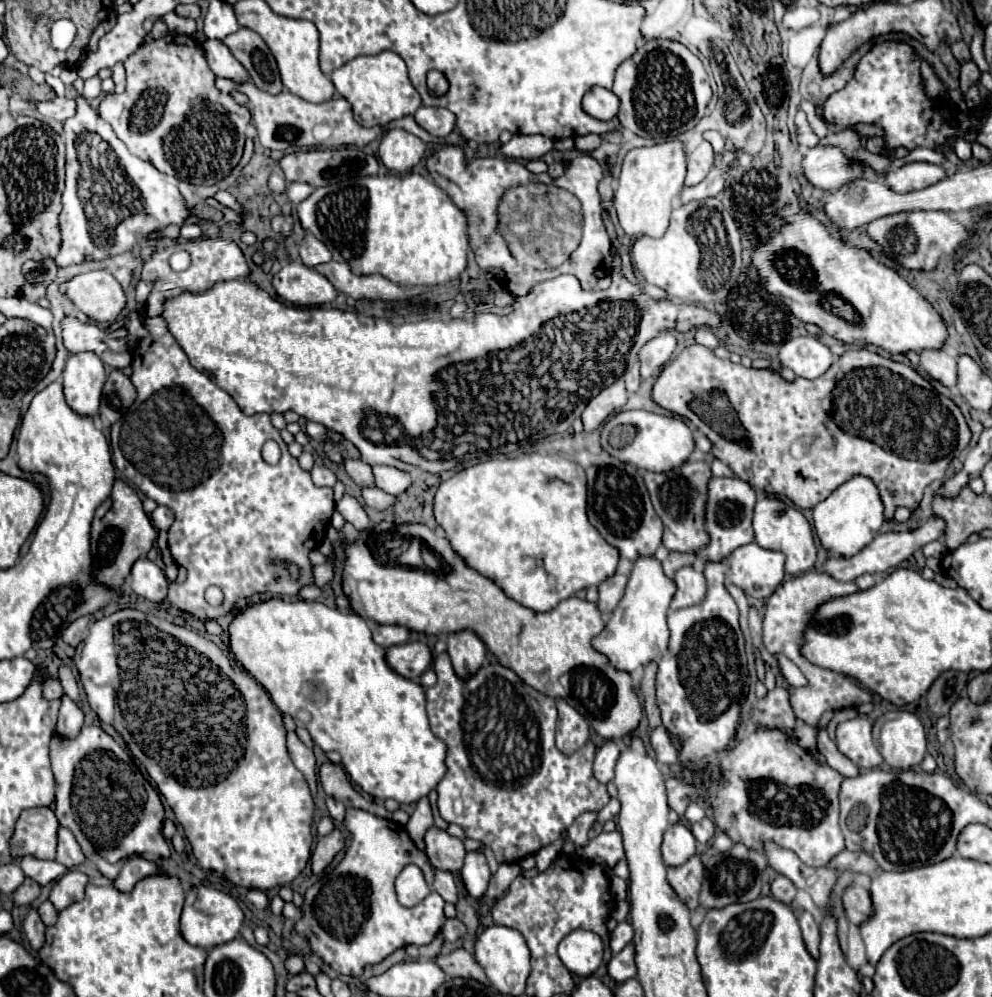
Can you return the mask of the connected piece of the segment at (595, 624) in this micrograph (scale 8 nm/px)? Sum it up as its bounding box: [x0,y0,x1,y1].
[341,523,643,739]

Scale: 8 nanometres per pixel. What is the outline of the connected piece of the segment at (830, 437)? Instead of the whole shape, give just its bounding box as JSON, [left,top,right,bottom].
[653,343,971,521]

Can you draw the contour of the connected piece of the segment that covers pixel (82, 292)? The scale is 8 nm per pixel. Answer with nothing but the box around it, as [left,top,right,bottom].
[63,269,127,323]

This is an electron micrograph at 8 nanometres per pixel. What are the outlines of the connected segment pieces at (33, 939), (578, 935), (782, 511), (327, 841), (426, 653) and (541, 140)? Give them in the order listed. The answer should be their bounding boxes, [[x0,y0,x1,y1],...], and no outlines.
[[23,909,45,951],[559,929,603,977],[753,497,817,575],[311,829,345,875],[387,641,433,683],[499,135,553,159]]

